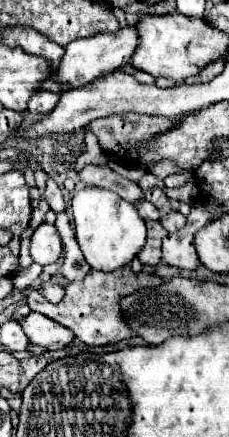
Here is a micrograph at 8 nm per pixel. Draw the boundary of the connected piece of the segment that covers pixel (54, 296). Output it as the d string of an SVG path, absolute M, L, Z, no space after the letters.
M55 281L45 282L36 288L45 296L49 298L49 302L59 302L63 298L63 287L60 284L57 284Z

